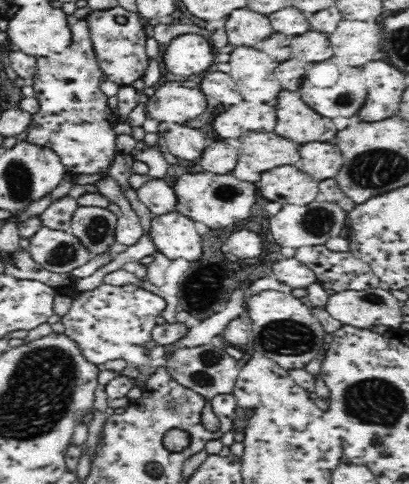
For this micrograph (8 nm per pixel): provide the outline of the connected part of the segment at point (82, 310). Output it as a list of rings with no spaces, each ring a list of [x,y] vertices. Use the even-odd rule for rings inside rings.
[[[101,284],[98,288],[75,292],[70,310],[61,318],[65,334],[80,348],[86,360],[93,364],[123,359],[133,368],[143,367],[142,373],[156,371],[154,362],[145,348],[156,327],[156,317],[164,311],[166,301],[136,285],[112,286]]]

